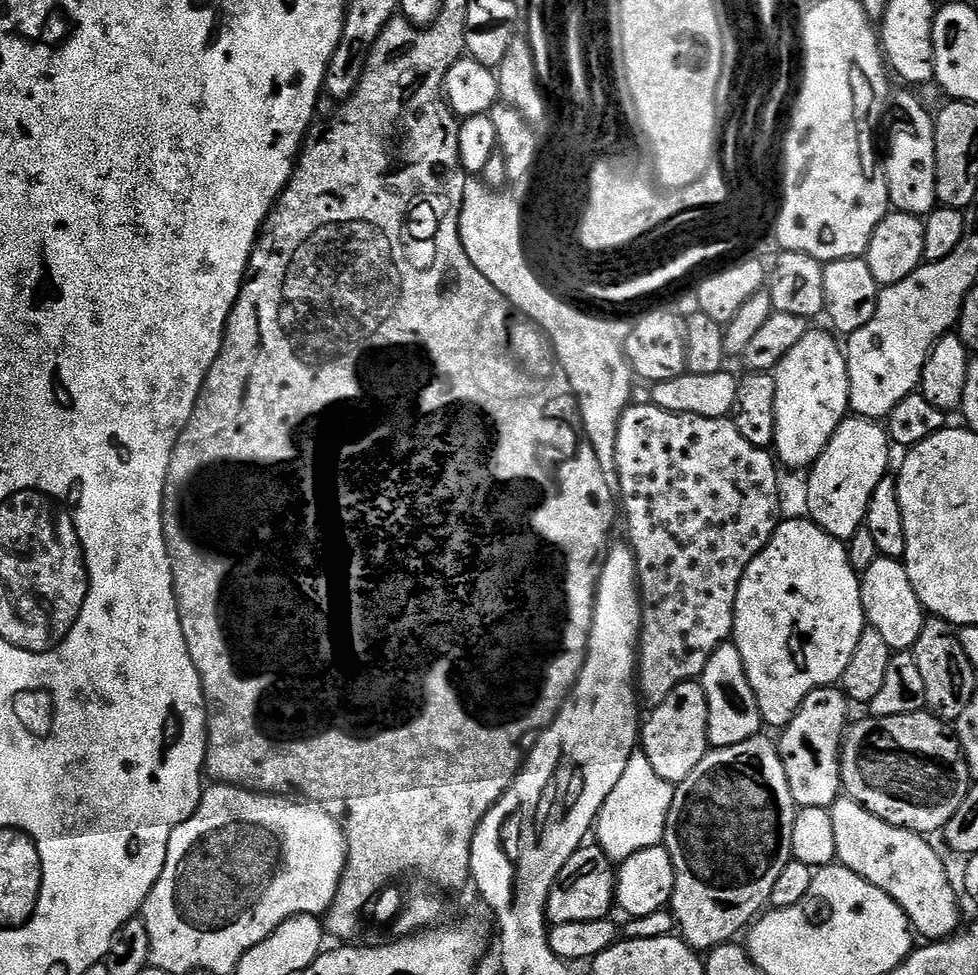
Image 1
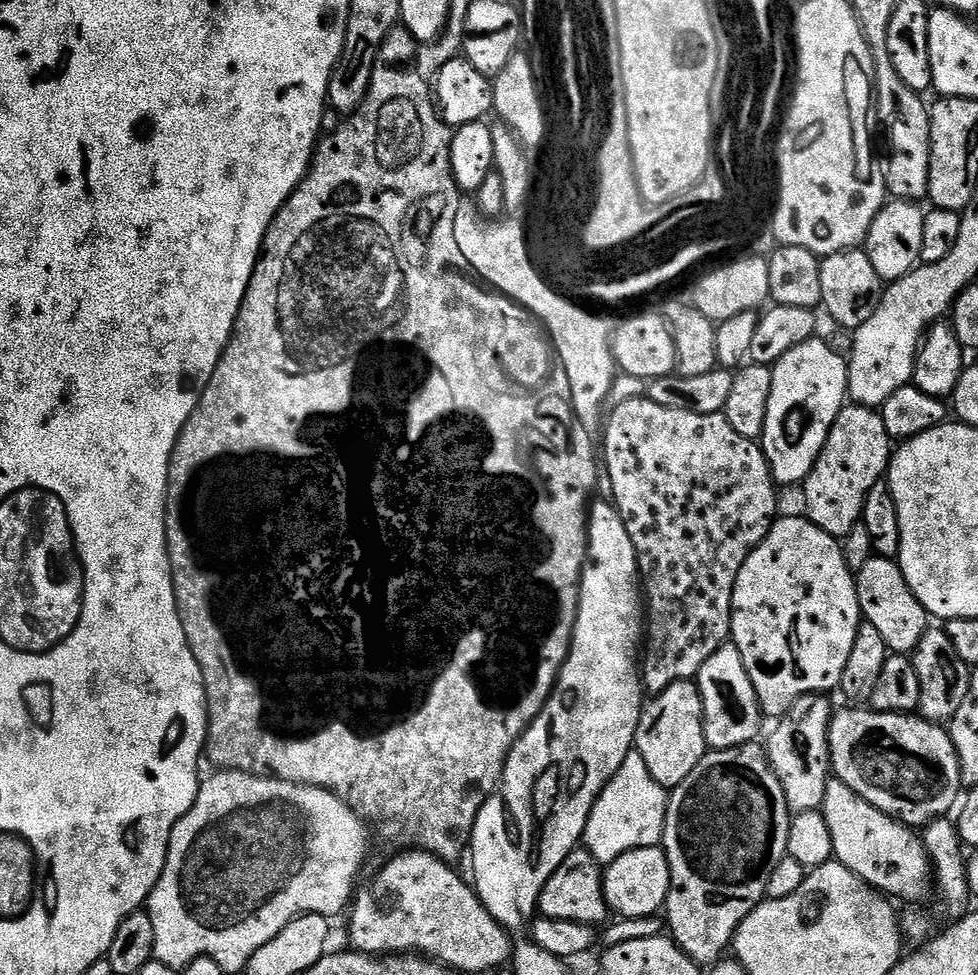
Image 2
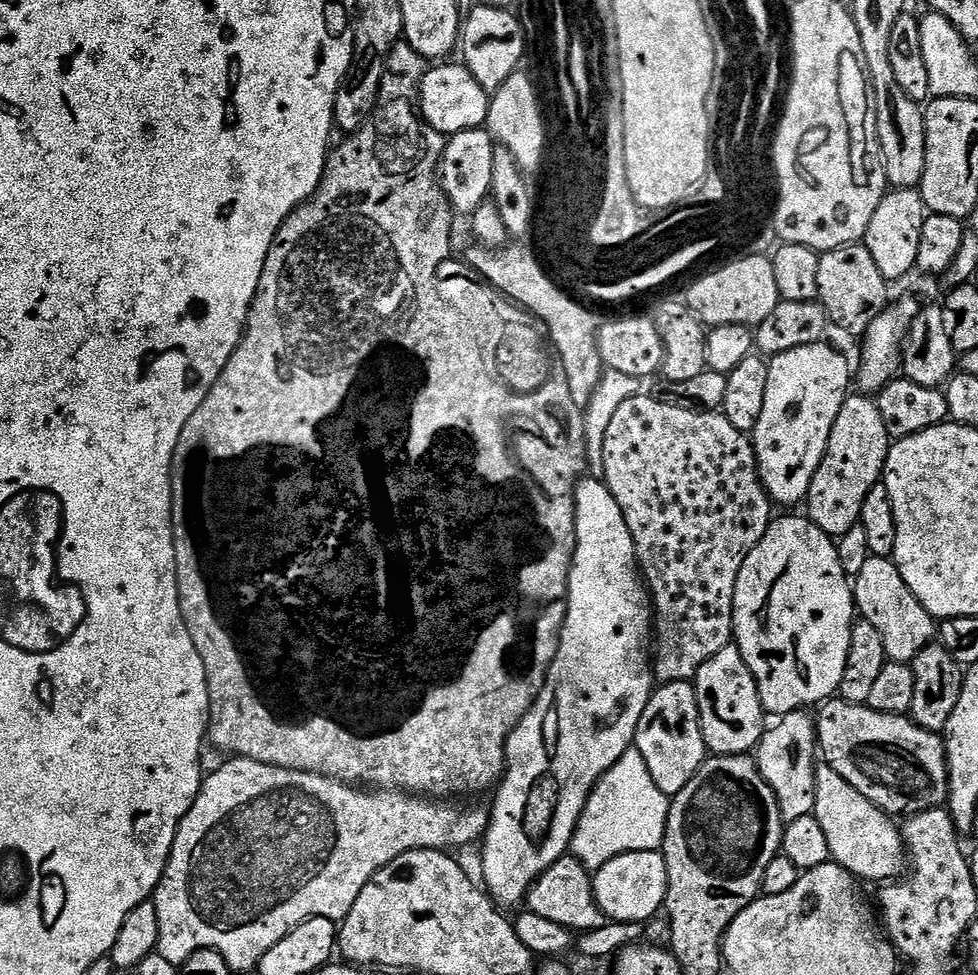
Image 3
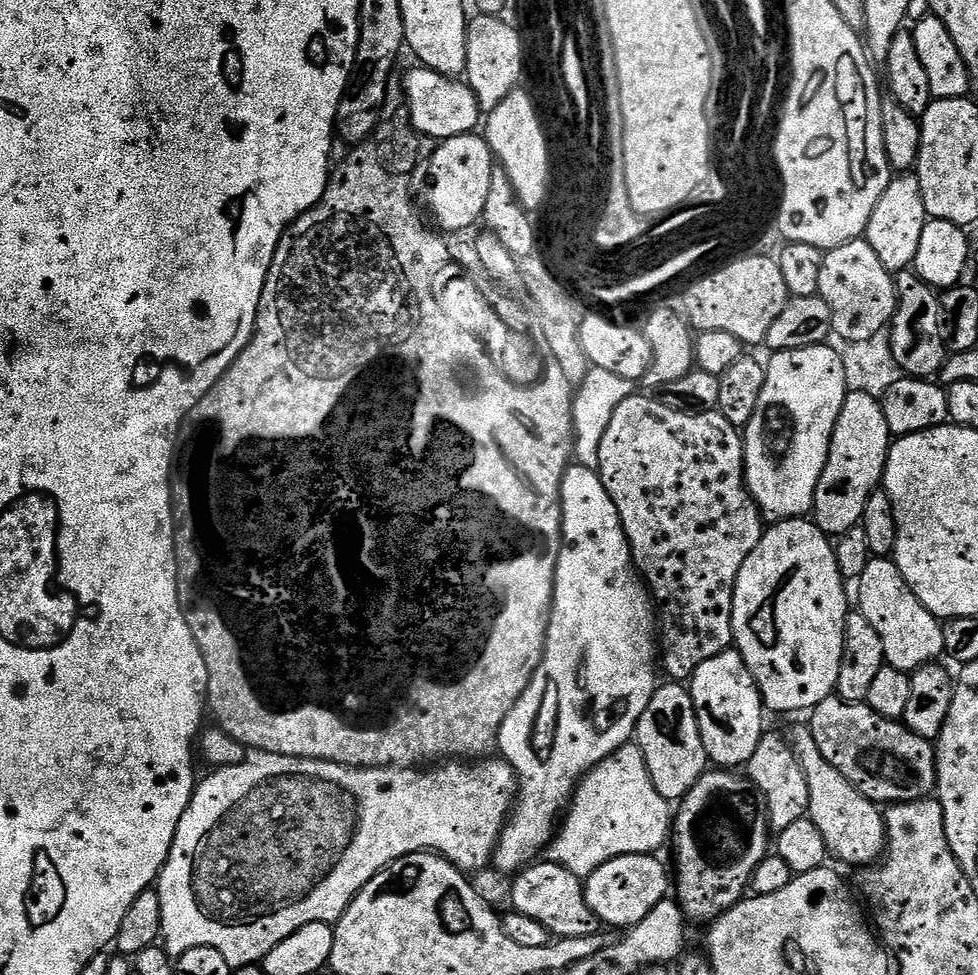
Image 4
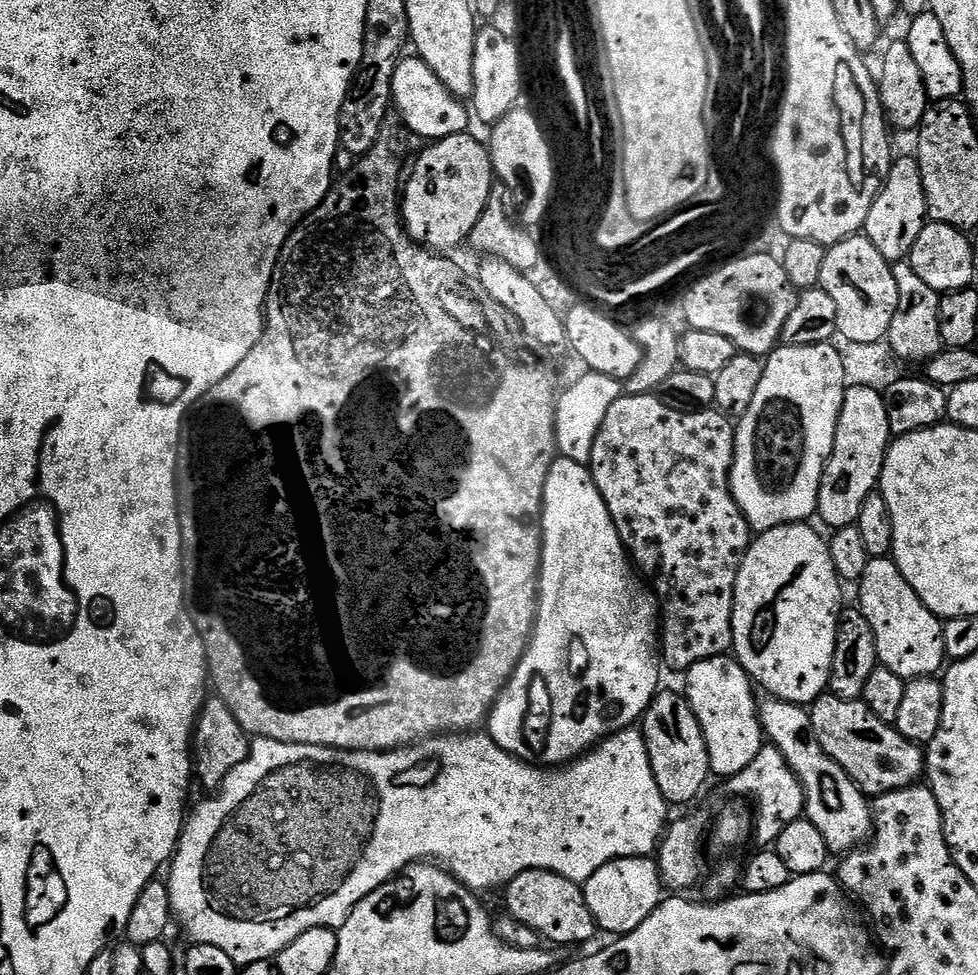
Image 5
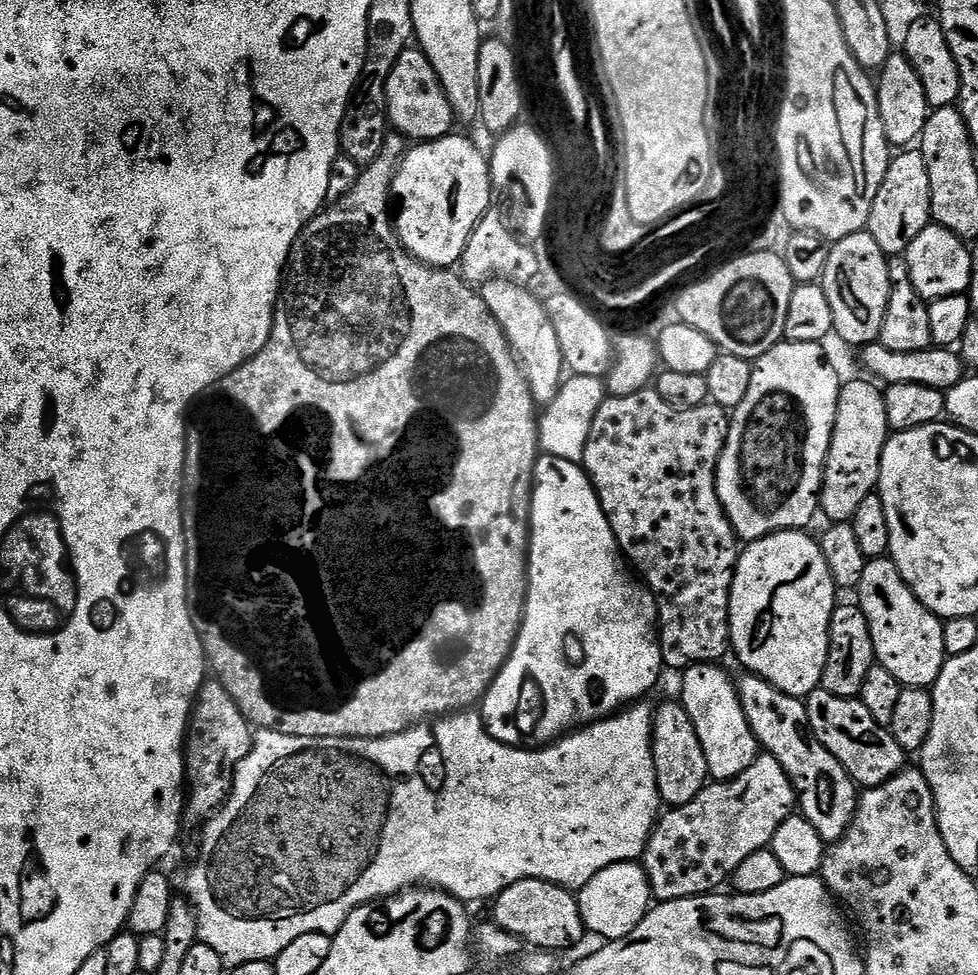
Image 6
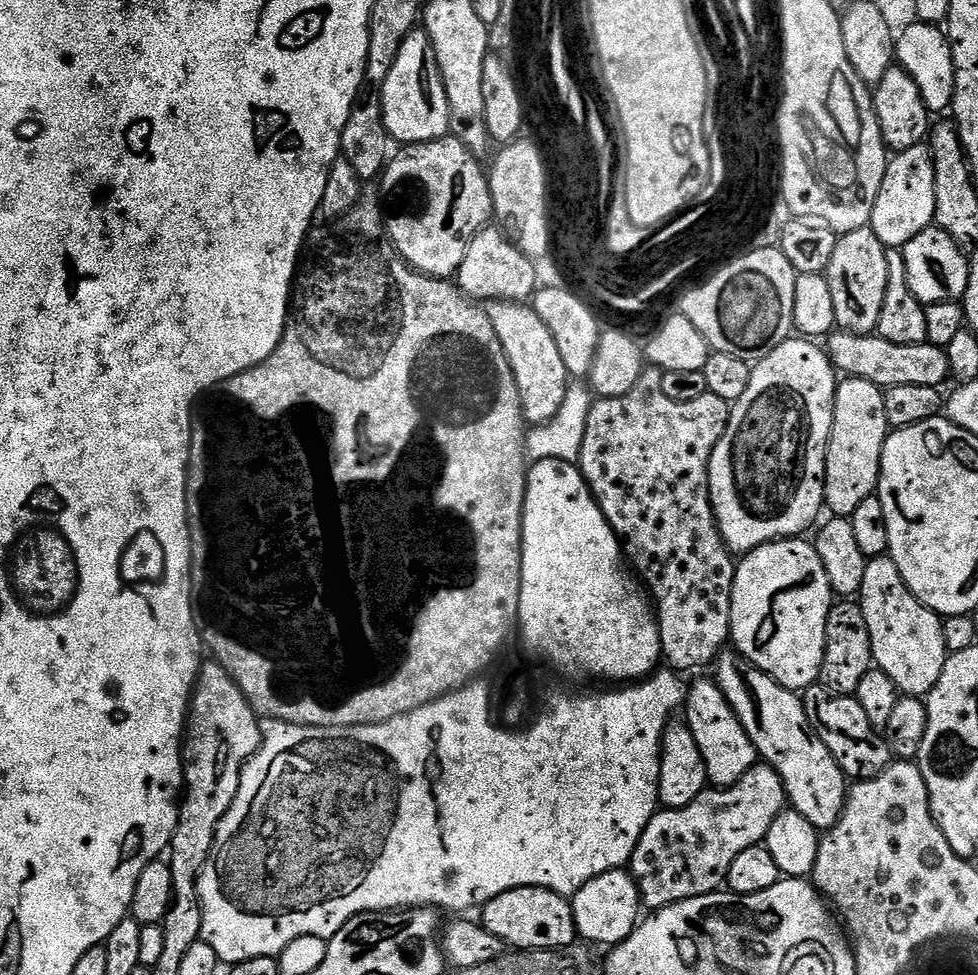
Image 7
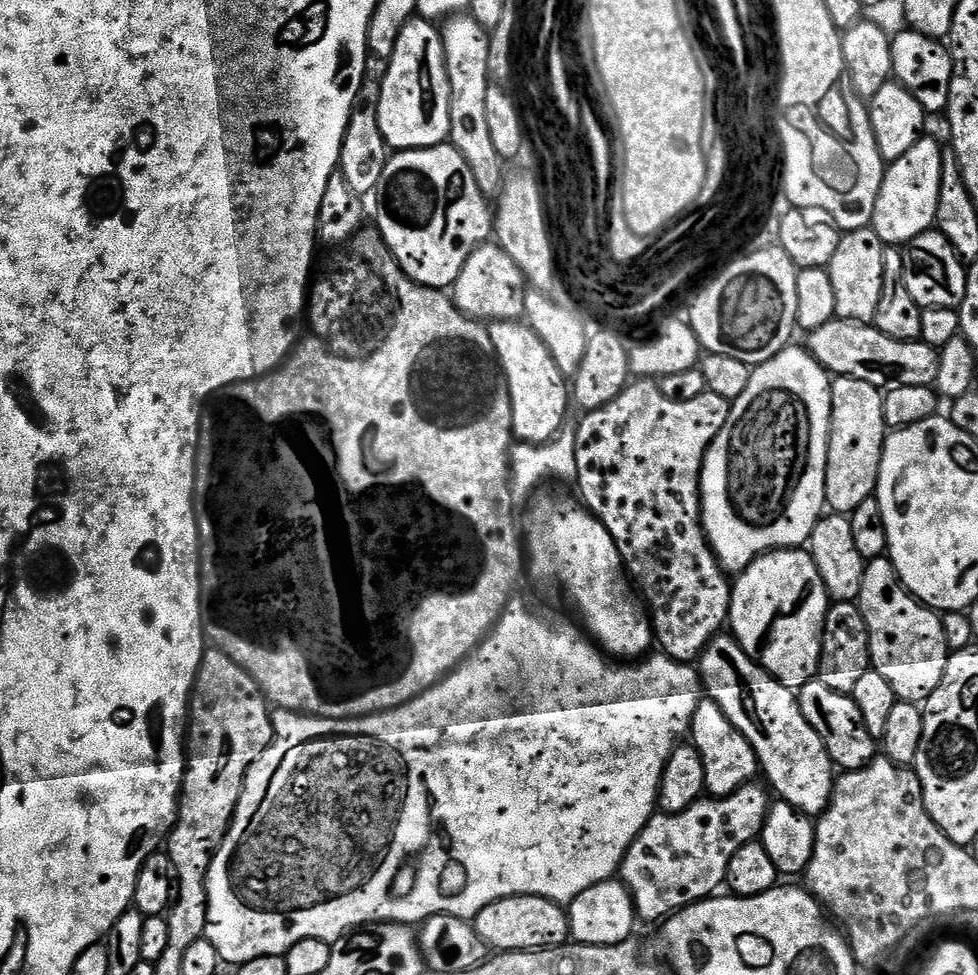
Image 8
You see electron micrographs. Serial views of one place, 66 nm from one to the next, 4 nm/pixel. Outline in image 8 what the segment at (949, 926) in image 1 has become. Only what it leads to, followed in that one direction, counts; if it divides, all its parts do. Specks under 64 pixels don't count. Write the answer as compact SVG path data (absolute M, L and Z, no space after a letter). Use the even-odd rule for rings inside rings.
M721 634L708 644L698 661L698 671L703 691L707 699L720 707L722 714L730 718L730 722L750 742L750 746L760 759L760 772L767 787L776 792L781 801L794 806L809 818L818 818L828 808L832 800L832 788L836 784L837 773L822 738L818 738L818 730L806 722L806 714L802 714L797 693L791 688L782 686L770 673L750 658L746 650L731 635Z

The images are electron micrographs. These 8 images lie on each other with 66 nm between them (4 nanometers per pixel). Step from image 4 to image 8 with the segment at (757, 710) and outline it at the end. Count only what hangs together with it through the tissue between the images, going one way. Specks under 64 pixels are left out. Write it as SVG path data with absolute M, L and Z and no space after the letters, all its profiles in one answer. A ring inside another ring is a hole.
M707 698L701 699L698 710L694 712L690 729L690 740L702 758L702 766L706 770L704 783L707 795L715 798L734 794L743 784L753 783L760 772L760 759L750 746L750 742L722 714L715 702Z

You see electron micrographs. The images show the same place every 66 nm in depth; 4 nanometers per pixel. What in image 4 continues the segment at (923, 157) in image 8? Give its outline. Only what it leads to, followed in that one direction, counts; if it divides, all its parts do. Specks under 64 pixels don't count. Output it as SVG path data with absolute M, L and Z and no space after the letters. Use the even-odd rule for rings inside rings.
M900 174L892 179L882 198L878 198L874 214L870 214L866 233L868 244L874 246L874 254L878 254L882 266L886 266L888 272L899 274L915 265L918 242L922 239L922 230L928 225L929 219L922 202L922 186L918 186L918 178L914 174Z

